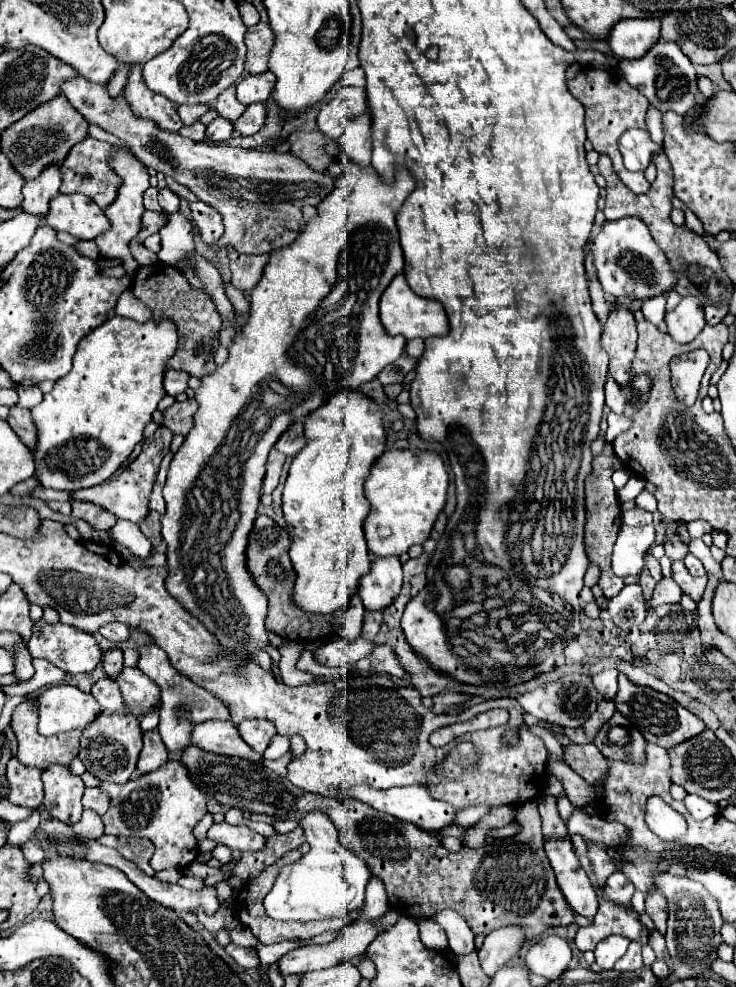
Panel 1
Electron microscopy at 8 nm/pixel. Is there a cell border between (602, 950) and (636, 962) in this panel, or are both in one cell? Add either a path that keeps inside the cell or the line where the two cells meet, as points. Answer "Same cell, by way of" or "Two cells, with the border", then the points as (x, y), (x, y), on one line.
Two cells, with the border (613, 969), (614, 965), (616, 964), (616, 961), (619, 961), (626, 954), (626, 951), (628, 950), (631, 941)

